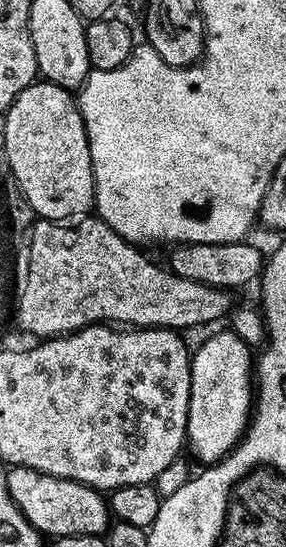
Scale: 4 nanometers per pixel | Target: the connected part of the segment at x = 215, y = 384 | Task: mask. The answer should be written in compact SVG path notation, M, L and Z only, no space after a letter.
M232 331L213 333L192 354L191 367L191 399L187 411L188 452L193 452L202 462L202 466L214 465L216 461L227 456L234 445L245 436L245 426L249 424L251 410L255 404L255 357L243 339Z

